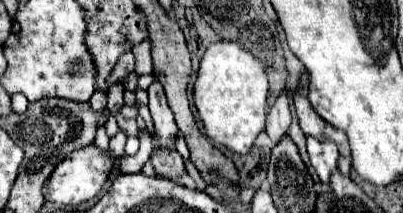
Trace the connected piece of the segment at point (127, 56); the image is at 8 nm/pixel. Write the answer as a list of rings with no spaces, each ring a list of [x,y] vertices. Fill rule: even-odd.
[[[131,51],[125,53],[120,57],[118,63],[115,65],[108,82],[113,84],[123,81],[129,73],[134,70],[135,57]]]

